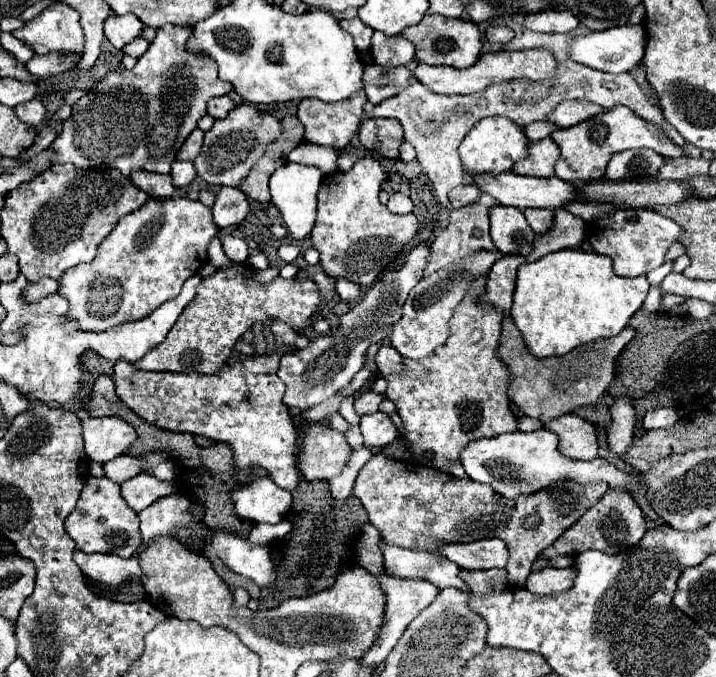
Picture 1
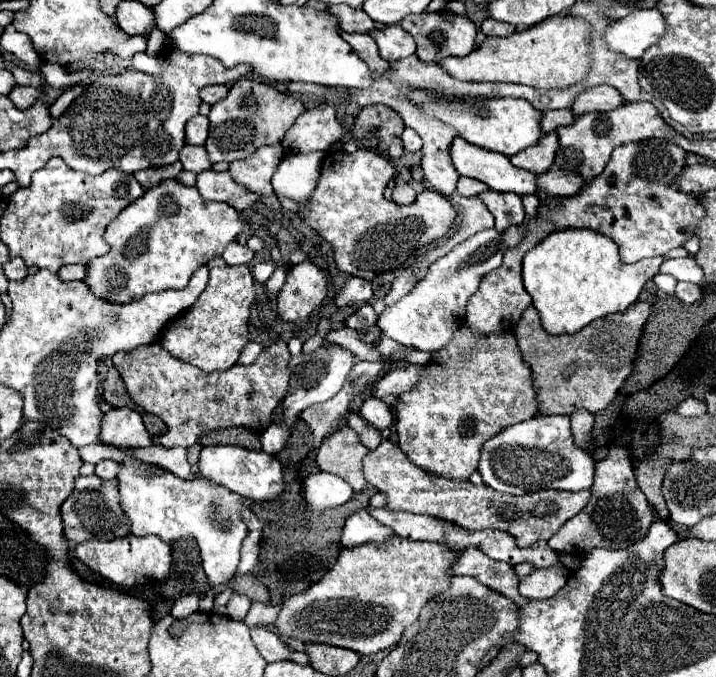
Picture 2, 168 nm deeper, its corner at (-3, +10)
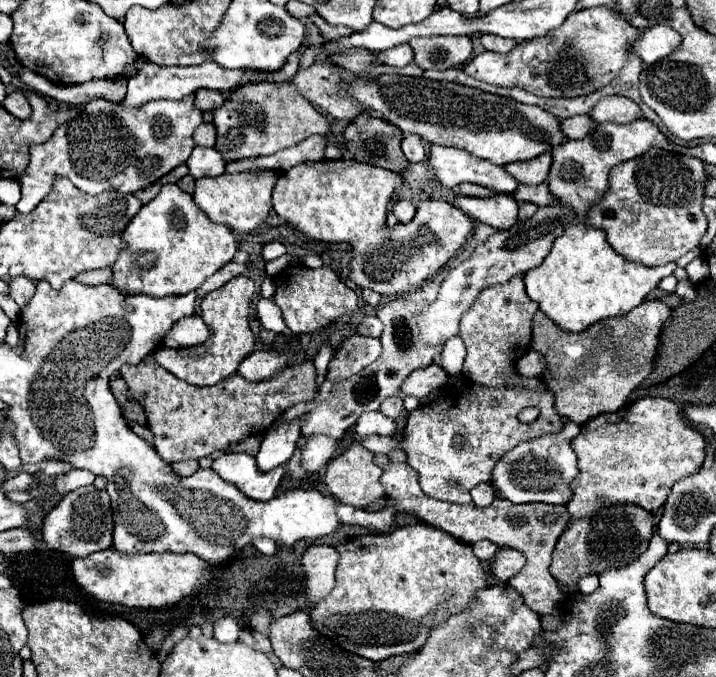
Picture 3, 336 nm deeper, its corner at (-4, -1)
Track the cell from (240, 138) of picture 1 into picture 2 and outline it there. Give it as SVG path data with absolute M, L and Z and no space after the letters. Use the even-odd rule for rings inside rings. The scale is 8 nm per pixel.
M239 79L237 83L231 85L229 95L211 107L209 137L205 141L209 161L231 163L231 161L249 157L263 145L273 145L281 141L285 131L295 123L295 119L303 111L305 107L301 105L297 97L285 95L267 83L259 83L253 79Z

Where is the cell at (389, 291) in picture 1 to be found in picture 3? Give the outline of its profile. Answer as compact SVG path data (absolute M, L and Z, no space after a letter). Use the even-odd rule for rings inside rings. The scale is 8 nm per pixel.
M300 418L282 424L276 430L270 430L256 454L256 462L262 470L272 470L290 460L300 438Z

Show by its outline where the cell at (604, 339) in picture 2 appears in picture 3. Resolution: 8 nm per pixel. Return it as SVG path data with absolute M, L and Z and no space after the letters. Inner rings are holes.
M644 300L626 316L600 320L584 332L564 332L538 310L534 314L530 348L540 352L548 362L542 382L556 396L558 414L576 424L584 424L600 412L620 410L630 392L654 370L660 330L670 314L664 302Z

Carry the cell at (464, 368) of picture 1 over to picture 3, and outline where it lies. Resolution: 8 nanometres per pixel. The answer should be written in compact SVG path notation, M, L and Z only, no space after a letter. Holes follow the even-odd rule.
M466 380L460 388L452 388L452 394L448 392L446 400L442 400L436 406L430 406L428 410L412 410L408 414L408 424L404 430L404 452L408 454L408 464L420 474L420 486L426 496L436 498L436 500L446 500L446 502L456 502L456 504L468 504L472 502L470 490L480 484L480 482L490 482L492 480L492 468L496 462L514 446L520 442L534 440L538 436L546 434L556 434L564 428L564 422L560 414L554 410L554 394L544 390L520 390L520 388L486 388L486 386L476 386L470 380ZM536 406L540 410L540 416L530 422L522 424L518 420L518 412Z

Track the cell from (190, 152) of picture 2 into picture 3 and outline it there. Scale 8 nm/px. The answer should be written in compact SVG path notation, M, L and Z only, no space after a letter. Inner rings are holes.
M196 146L192 156L188 158L188 168L194 178L204 178L204 176L220 176L224 172L224 158L216 148L200 148Z

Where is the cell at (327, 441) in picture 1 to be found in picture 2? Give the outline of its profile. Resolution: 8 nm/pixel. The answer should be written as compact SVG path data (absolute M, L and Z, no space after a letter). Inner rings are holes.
M343 425L339 431L323 439L317 449L317 463L321 471L335 473L343 477L355 491L361 491L367 485L361 467L367 453L369 449L361 445L359 435L351 427Z

